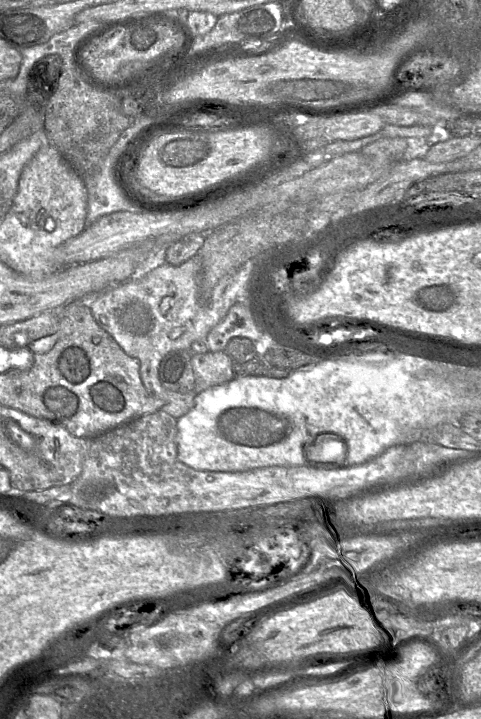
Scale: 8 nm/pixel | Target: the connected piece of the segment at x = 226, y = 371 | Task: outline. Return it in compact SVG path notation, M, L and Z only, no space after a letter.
M224 351L193 354L192 368L195 376L193 392L199 394L214 386L230 382L234 379L233 366L233 360Z

